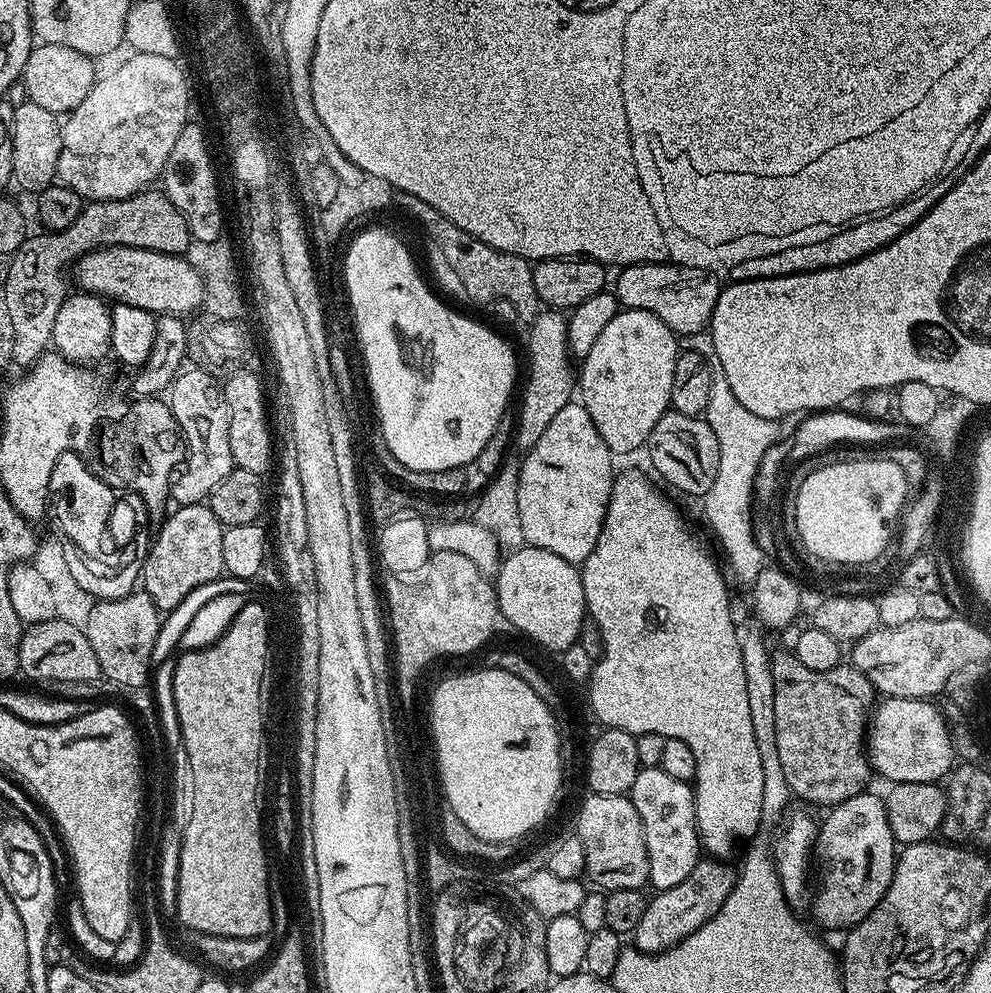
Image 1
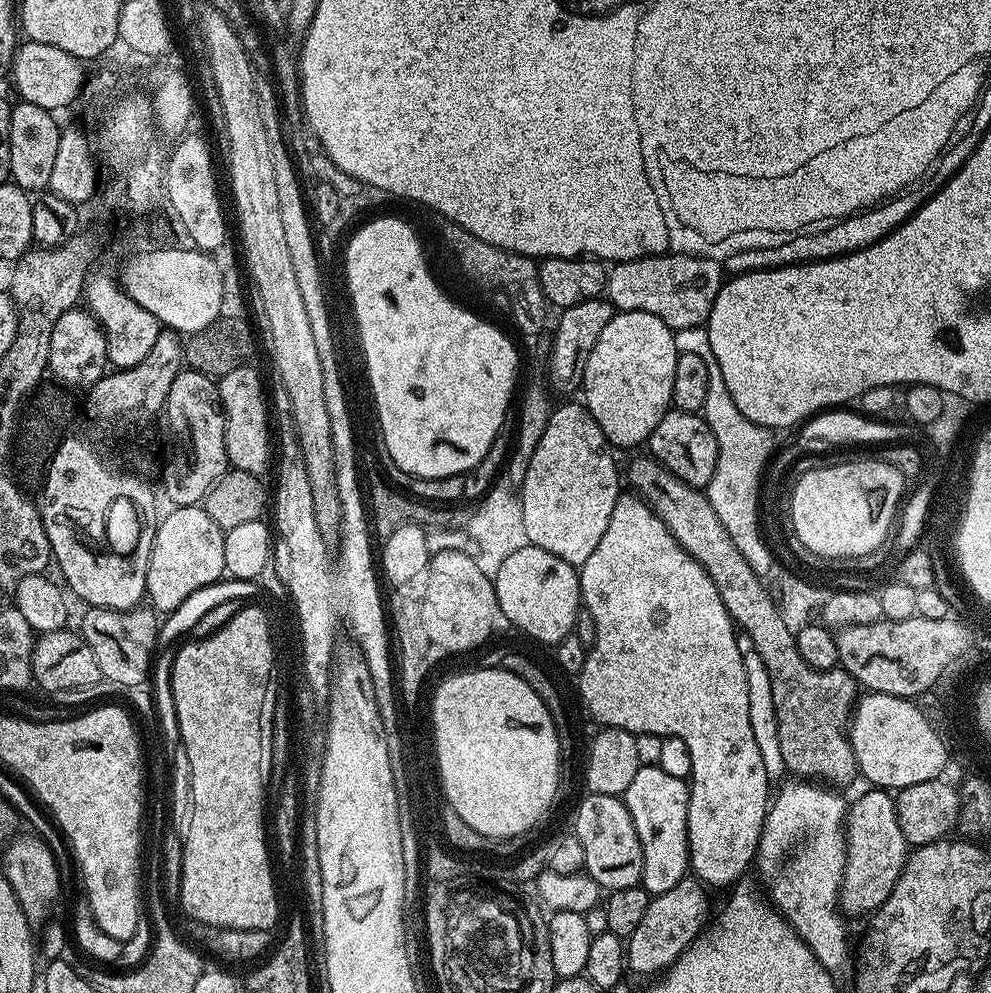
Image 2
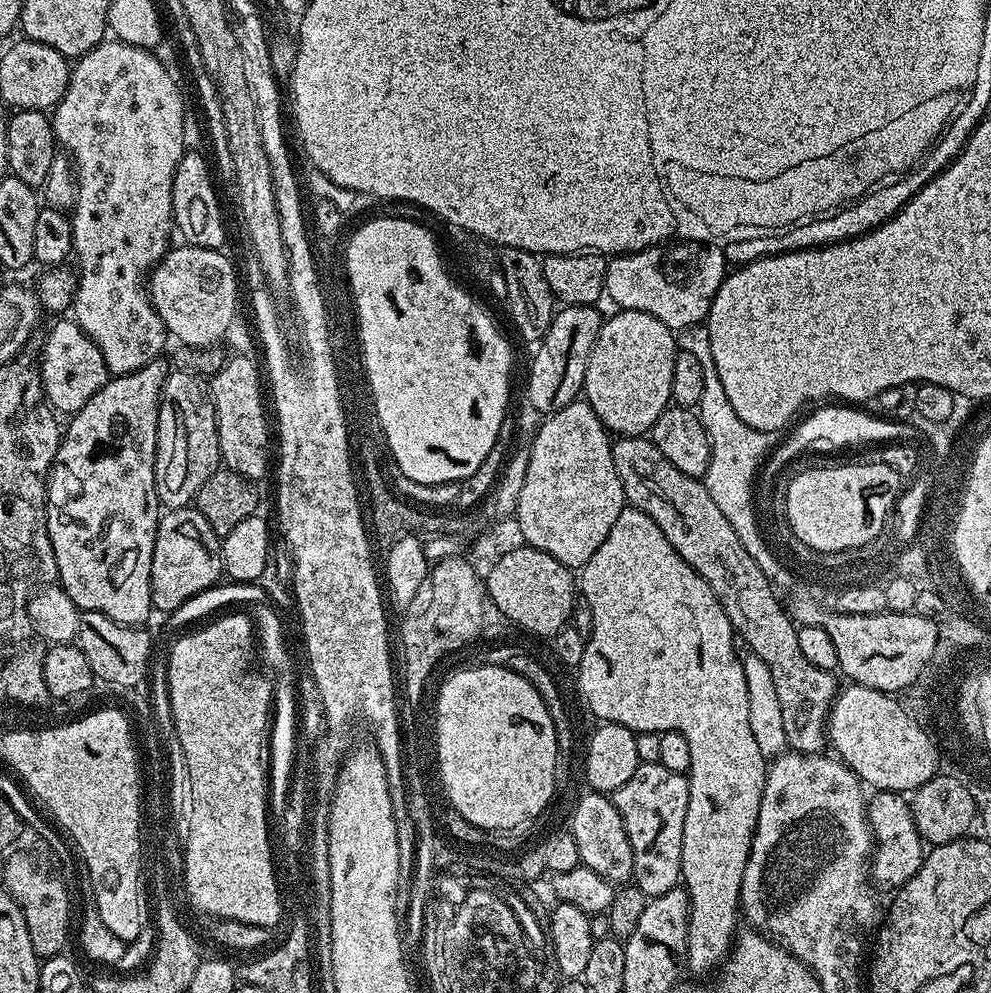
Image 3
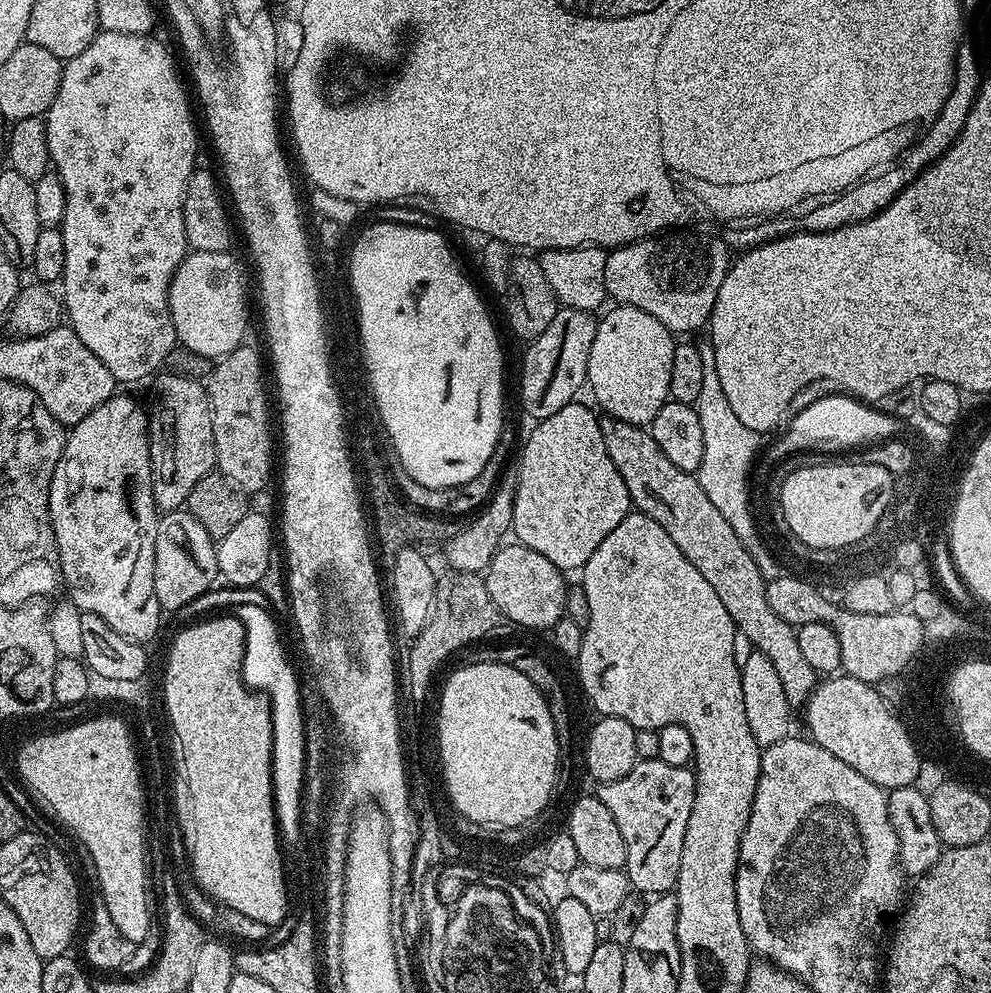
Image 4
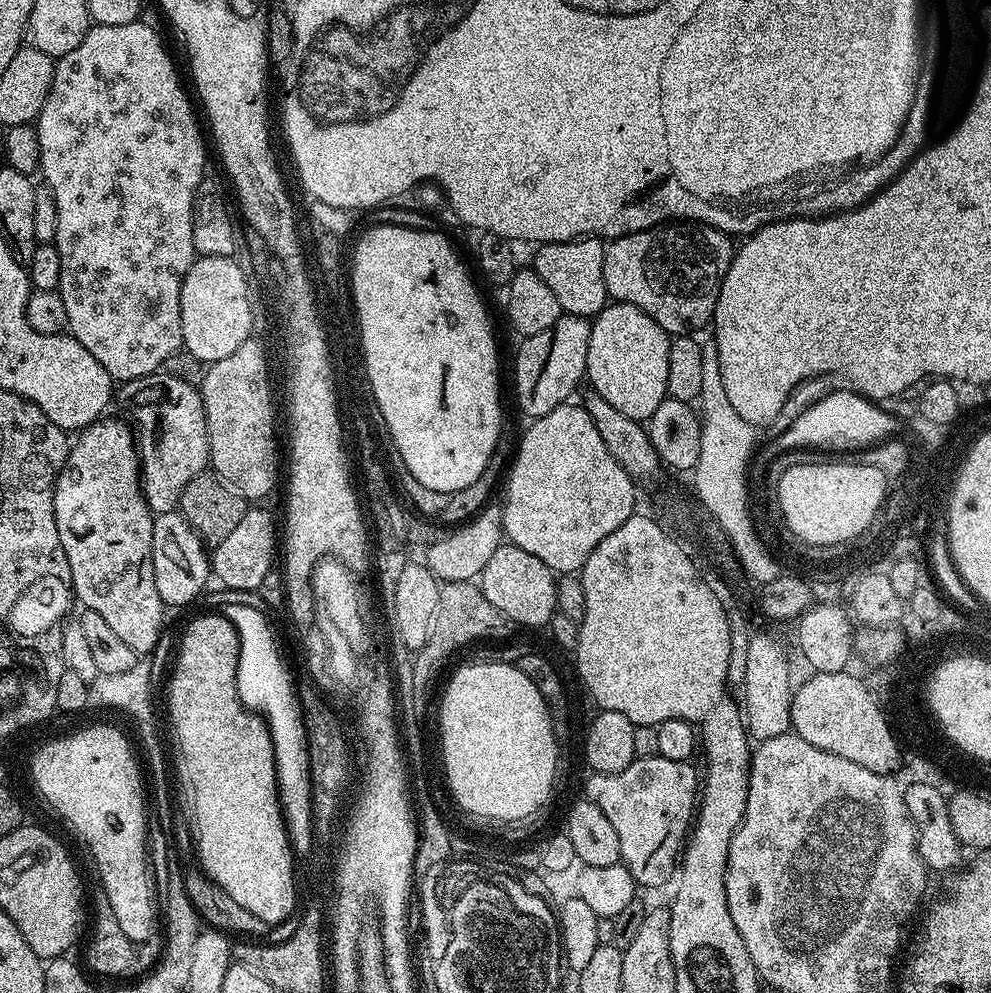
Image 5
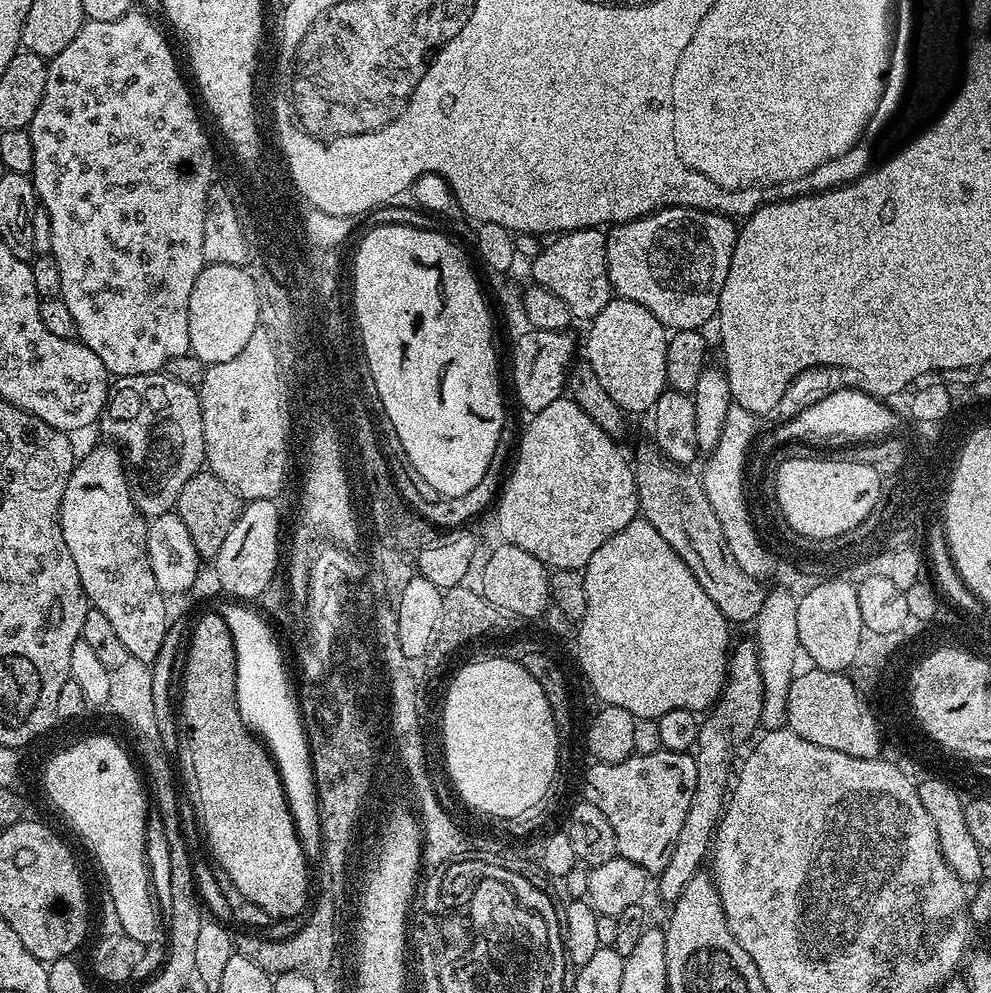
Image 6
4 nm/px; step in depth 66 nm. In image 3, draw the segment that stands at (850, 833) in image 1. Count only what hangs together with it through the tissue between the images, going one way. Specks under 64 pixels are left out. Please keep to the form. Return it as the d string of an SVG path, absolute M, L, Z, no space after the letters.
M877 791L873 796L876 797L868 800L868 825L871 826L874 837L870 876L877 889L899 890L923 866L926 844L916 829L911 803L901 793Z

